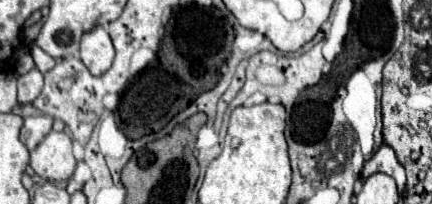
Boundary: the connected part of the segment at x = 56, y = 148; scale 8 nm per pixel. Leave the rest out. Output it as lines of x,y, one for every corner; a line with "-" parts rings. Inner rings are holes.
51,131
33,151
29,165
47,181
67,181
75,171
75,157
71,151
71,139
67,133

